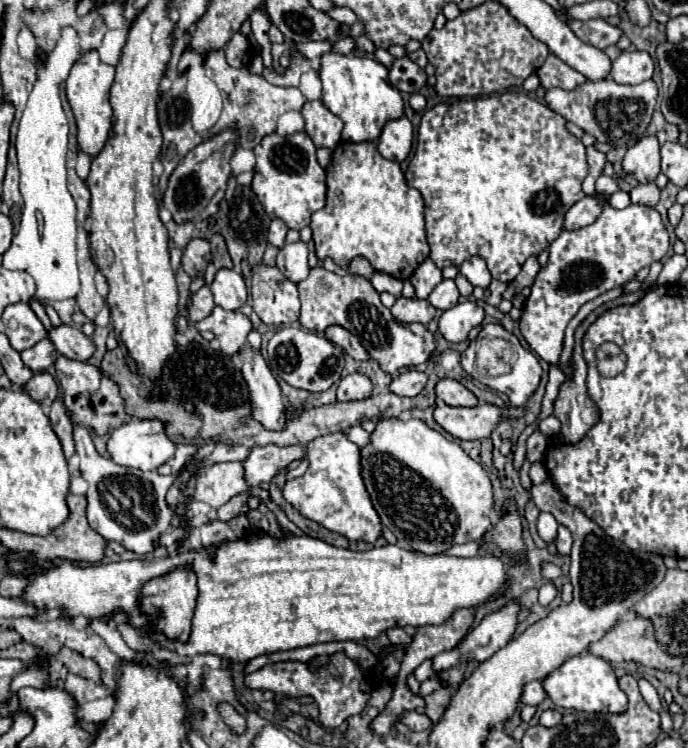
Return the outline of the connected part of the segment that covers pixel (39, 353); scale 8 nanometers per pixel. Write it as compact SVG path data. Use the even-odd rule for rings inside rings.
M44 337L40 343L36 343L34 347L22 353L24 365L28 365L34 373L46 371L56 361L56 357L58 357L58 351L56 347L52 347L52 341L48 337Z

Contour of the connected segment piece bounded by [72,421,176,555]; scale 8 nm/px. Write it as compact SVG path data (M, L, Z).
M74 423L74 441L76 441L76 453L80 455L80 471L86 479L88 493L88 523L90 527L100 533L106 541L118 541L126 551L132 551L136 555L146 555L154 549L154 541L160 533L166 531L166 527L172 523L172 511L166 505L164 497L168 487L174 483L176 475L162 477L156 471L144 473L134 467L122 467L116 465L112 459L104 459L94 449L94 443L90 439L90 433L86 427L80 427Z

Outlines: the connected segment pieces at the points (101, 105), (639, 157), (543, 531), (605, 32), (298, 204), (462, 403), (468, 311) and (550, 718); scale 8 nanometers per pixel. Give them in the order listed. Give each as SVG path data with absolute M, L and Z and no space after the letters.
M88 51L80 55L66 81L66 97L78 125L78 149L90 157L96 157L102 151L112 127L112 107L108 103L112 81L114 81L114 67L104 65L98 59L98 51Z
M646 135L644 139L638 139L632 147L628 147L622 167L624 171L632 171L634 177L640 183L656 179L660 173L660 145L656 135Z
M540 513L540 517L538 517L538 535L548 543L548 551L552 555L558 555L556 549L554 549L556 531L558 531L558 521L554 519L554 515L552 513Z
M592 19L592 21L570 21L570 29L576 33L578 39L582 39L588 45L594 45L598 49L606 49L608 45L618 43L618 39L624 35L620 27L608 25L604 19Z
M306 133L280 137L266 135L254 149L256 167L252 189L272 219L282 219L290 229L302 229L310 223L310 215L326 203L326 175L316 161L316 145Z
M440 379L436 383L436 397L442 399L446 405L452 407L474 407L478 405L478 399L474 393L470 393L462 383L454 379Z
M460 301L452 309L444 311L438 321L438 331L444 335L446 341L462 343L468 339L468 333L482 325L484 309L474 301Z
M550 709L550 711L544 711L544 713L540 715L540 725L544 725L544 727L556 727L556 725L560 723L560 719L562 719L560 711Z

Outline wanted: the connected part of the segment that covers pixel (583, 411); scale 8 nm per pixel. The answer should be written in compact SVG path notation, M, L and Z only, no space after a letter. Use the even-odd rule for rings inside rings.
M642 289L638 291L638 293L632 293L632 295L622 295L622 297L618 297L618 299L614 299L614 301L610 301L610 303L604 303L602 307L598 307L598 309L594 309L584 321L582 321L582 325L576 329L576 341L574 341L574 379L572 381L564 381L564 385L560 387L560 395L558 395L558 399L556 399L556 403L554 403L554 415L562 421L562 435L564 435L564 441L566 443L578 443L584 435L586 435L586 431L590 431L592 429L592 425L596 423L596 419L600 419L600 411L598 411L598 407L596 407L596 403L592 403L592 399L588 399L588 387L586 387L586 375L588 375L588 365L586 365L586 361L584 361L584 357L582 357L582 339L584 339L584 335L586 335L586 331L588 331L588 327L604 313L604 311L608 311L608 309L614 309L614 307L618 307L618 305L634 305L634 303L638 303L642 299Z

